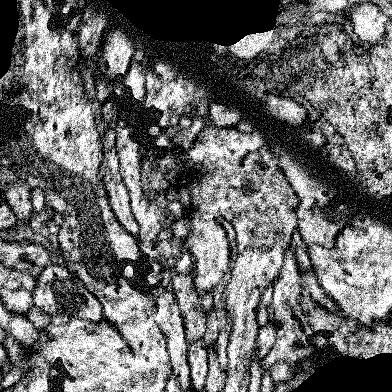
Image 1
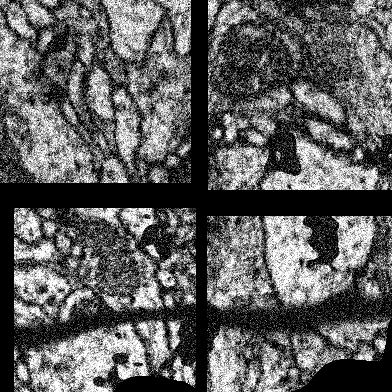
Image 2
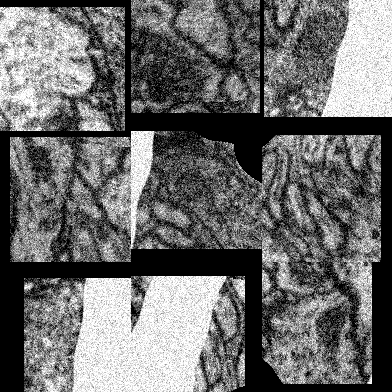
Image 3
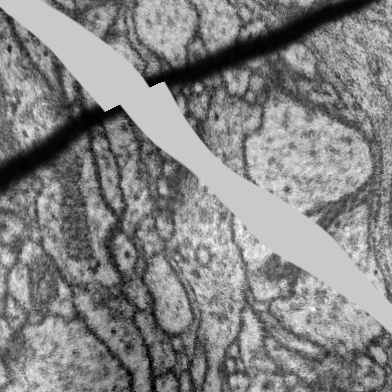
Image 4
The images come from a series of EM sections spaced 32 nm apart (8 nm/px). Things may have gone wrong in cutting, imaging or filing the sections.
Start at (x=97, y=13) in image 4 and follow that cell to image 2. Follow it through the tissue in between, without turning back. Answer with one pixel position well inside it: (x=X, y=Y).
(x=56, y=66)

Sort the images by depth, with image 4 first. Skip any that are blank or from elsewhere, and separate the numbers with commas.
4, 1, 2, 3

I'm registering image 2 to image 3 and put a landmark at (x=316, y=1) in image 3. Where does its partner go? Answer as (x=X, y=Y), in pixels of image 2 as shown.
(x=233, y=11)

